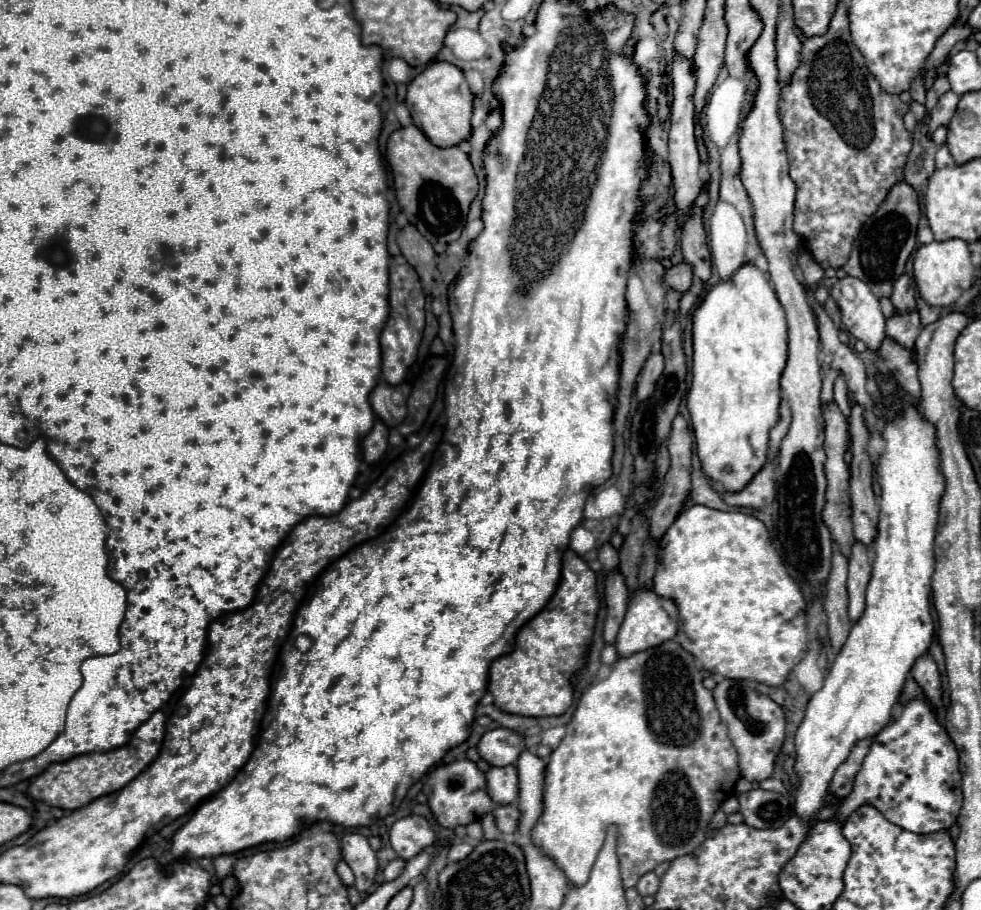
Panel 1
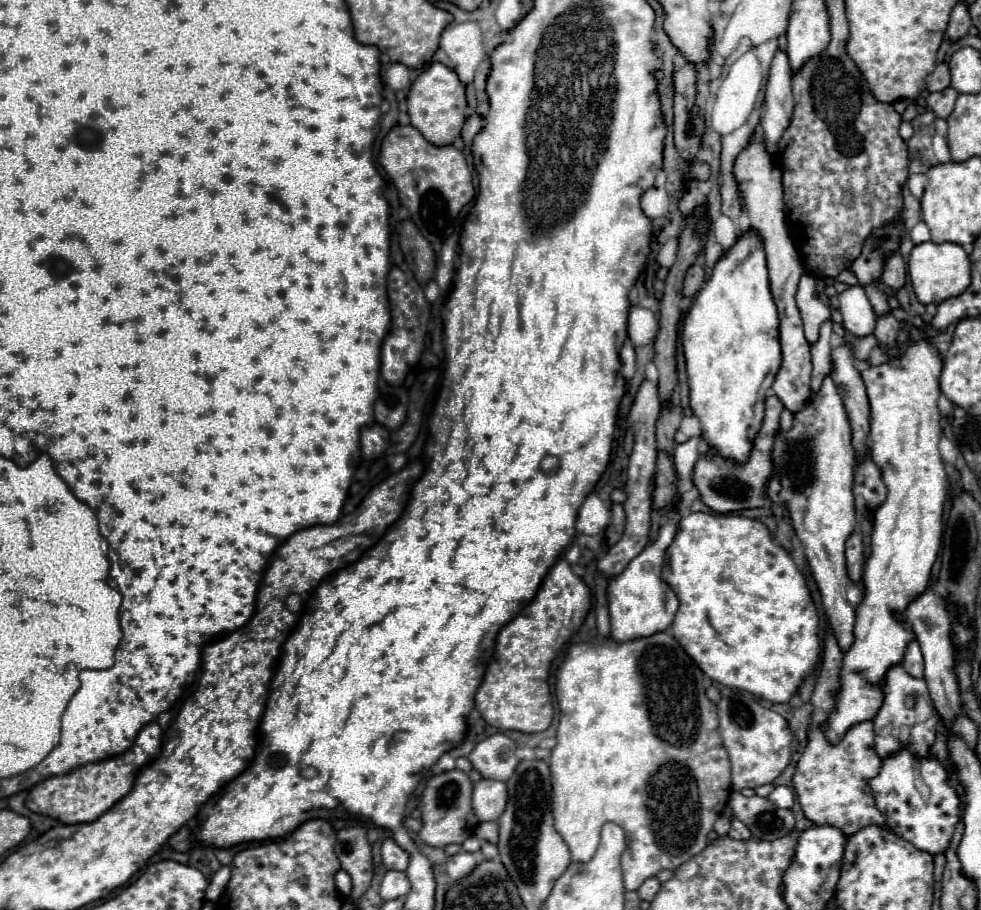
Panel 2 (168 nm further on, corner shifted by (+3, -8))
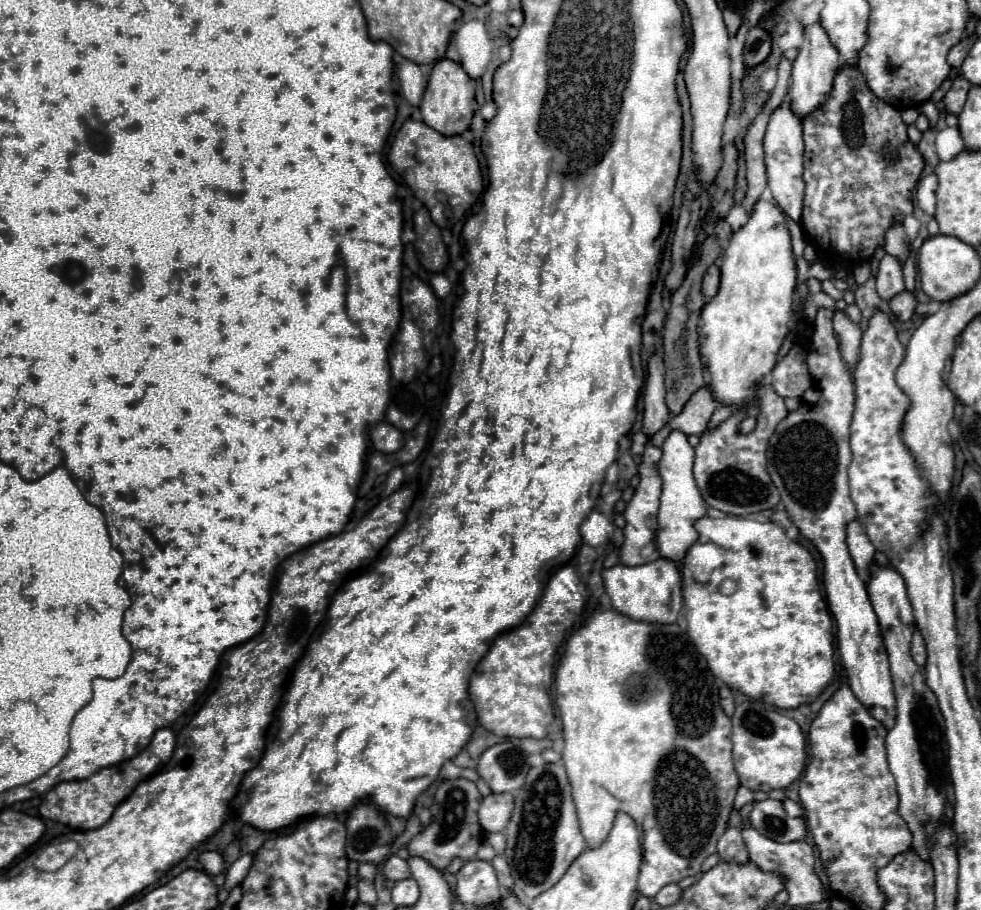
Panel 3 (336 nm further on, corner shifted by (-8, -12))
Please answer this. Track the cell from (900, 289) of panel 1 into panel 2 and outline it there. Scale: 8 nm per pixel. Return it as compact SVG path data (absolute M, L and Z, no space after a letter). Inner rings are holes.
M895 252L893 256L889 256L889 260L885 260L885 272L883 272L883 284L887 288L891 288L893 292L897 292L899 288L903 288L907 278L907 270L905 270L905 262L901 258L899 252Z

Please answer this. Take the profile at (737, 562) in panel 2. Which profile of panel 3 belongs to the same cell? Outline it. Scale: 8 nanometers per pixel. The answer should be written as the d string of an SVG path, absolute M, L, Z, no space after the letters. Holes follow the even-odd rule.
M704 516L696 522L696 530L700 538L680 568L690 640L708 660L712 674L732 690L784 710L808 704L834 680L836 672L832 618L820 594L812 554L790 540L776 522L756 522L752 517Z

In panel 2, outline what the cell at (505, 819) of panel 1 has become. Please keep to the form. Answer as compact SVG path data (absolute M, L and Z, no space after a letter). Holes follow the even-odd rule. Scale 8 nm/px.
M481 822L477 826L477 830L475 830L475 836L483 838L483 840L487 840L491 844L497 844L497 840L499 840L499 824L497 822Z

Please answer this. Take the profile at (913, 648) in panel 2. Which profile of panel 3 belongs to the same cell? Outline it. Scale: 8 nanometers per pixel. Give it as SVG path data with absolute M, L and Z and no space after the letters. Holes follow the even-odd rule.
M914 630L914 638L912 638L912 658L916 660L916 664L924 666L926 664L926 646L922 640L922 634L918 630Z

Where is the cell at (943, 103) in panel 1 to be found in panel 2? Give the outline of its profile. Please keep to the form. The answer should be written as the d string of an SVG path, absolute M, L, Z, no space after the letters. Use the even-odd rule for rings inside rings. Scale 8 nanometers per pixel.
M947 88L947 90L943 90L943 92L933 92L933 94L929 94L929 96L927 96L927 104L929 104L929 108L933 110L933 114L935 114L937 118L947 120L949 114L953 112L953 108L955 108L957 96L959 96L959 94L957 94L953 88Z

